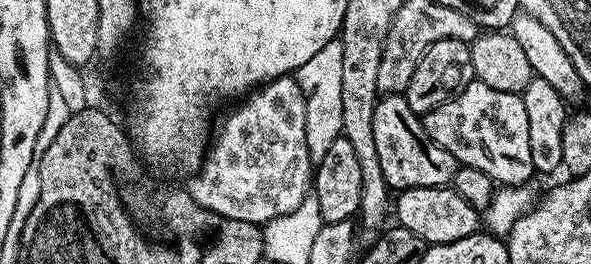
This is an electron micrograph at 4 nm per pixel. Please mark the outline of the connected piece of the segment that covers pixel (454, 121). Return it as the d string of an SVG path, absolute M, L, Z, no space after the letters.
M471 80L459 93L423 114L424 130L438 147L450 151L460 165L478 167L478 171L486 171L493 182L505 185L527 185L536 173L534 158L530 155L530 119L526 119L526 107L521 94L494 91L494 87L486 87L486 83Z

